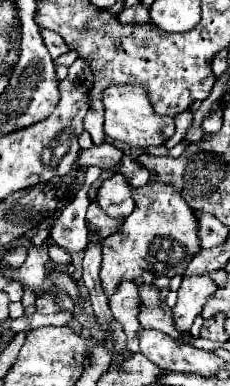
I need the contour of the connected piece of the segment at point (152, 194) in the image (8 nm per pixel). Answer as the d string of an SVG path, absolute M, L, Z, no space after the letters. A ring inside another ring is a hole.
M159 180L147 182L141 188L135 188L133 192L135 210L125 218L125 224L121 224L121 232L115 232L113 236L107 236L103 240L103 260L101 260L101 280L103 290L107 296L111 296L117 290L117 284L121 280L133 280L139 278L145 270L149 270L153 276L167 276L173 278L175 274L183 274L183 268L187 262L201 250L199 238L197 238L197 220L189 204L177 196L177 190L173 184L163 184Z

